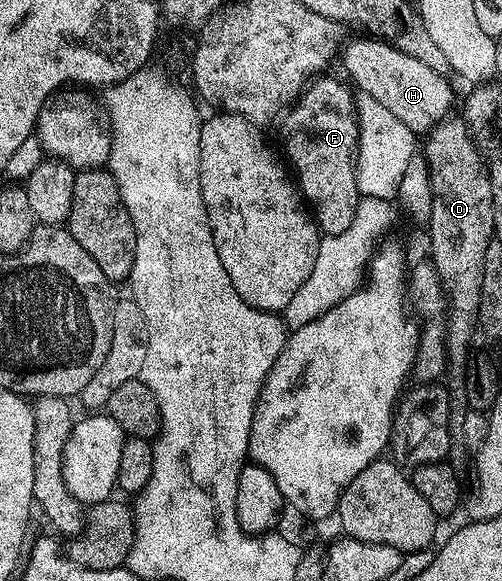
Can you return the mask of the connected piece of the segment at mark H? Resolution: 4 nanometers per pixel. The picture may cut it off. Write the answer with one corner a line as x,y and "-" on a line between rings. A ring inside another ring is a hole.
372,37
362,38
342,48
341,59
343,57
343,67
347,70
346,78
356,88
359,86
366,98
373,98
378,104
385,105
394,117
404,125
409,125
411,131
430,131
433,124
450,112
447,110
455,95
446,83
448,80
429,69
424,62
417,61
416,57
399,51
390,42

